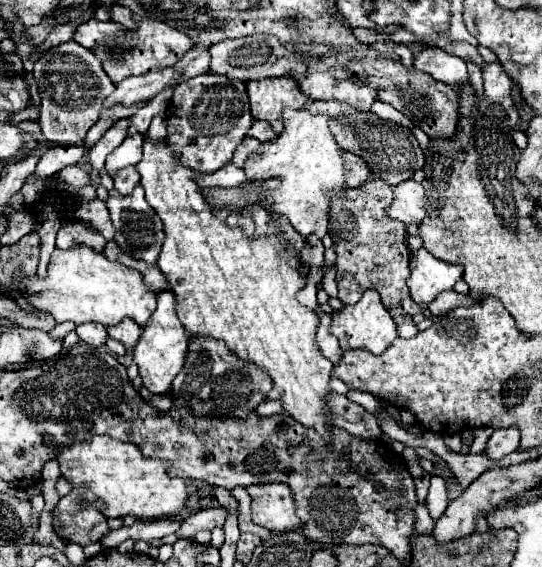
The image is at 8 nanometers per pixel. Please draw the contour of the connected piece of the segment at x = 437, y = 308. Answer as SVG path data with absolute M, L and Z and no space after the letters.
M448 290L448 292L442 292L434 298L434 302L428 306L428 310L434 314L434 316L442 316L458 306L472 306L474 300L470 296L464 296L464 294L458 294L454 290Z

